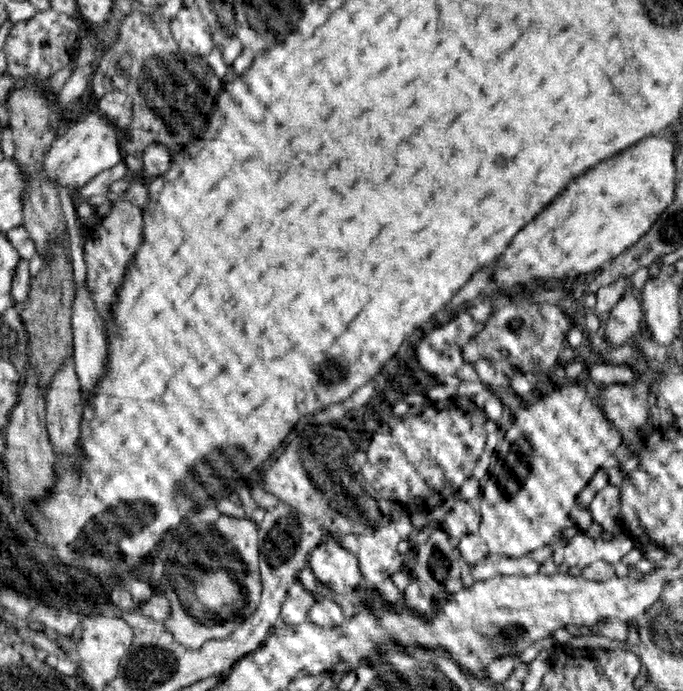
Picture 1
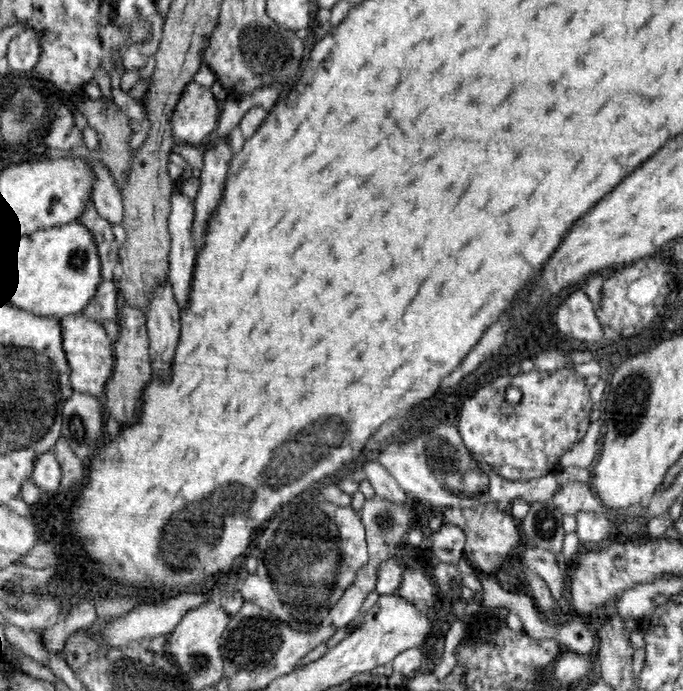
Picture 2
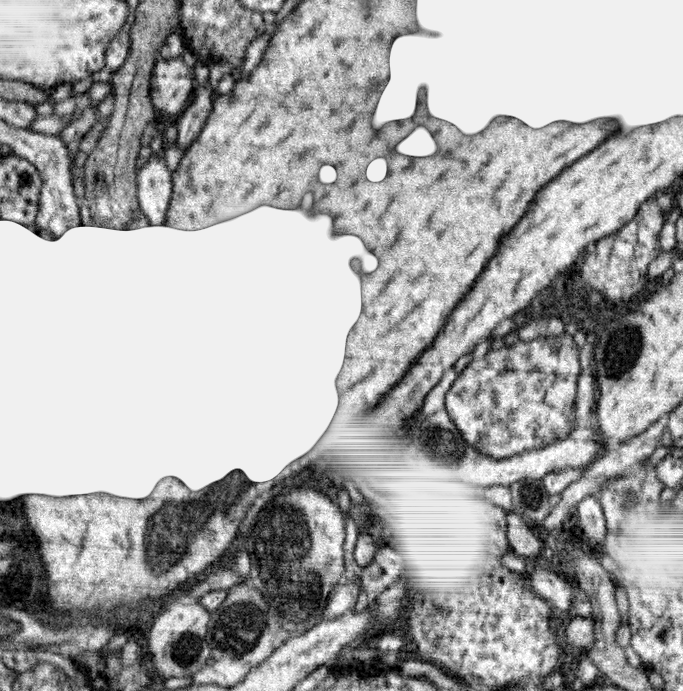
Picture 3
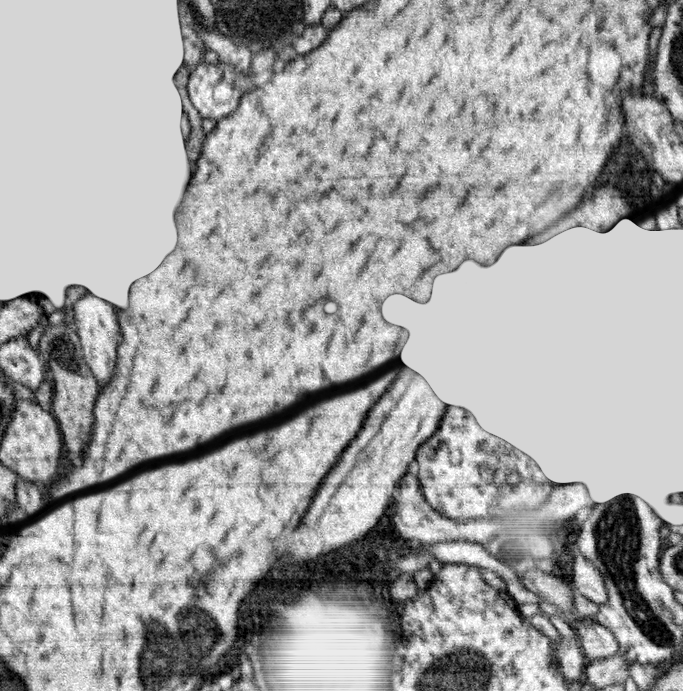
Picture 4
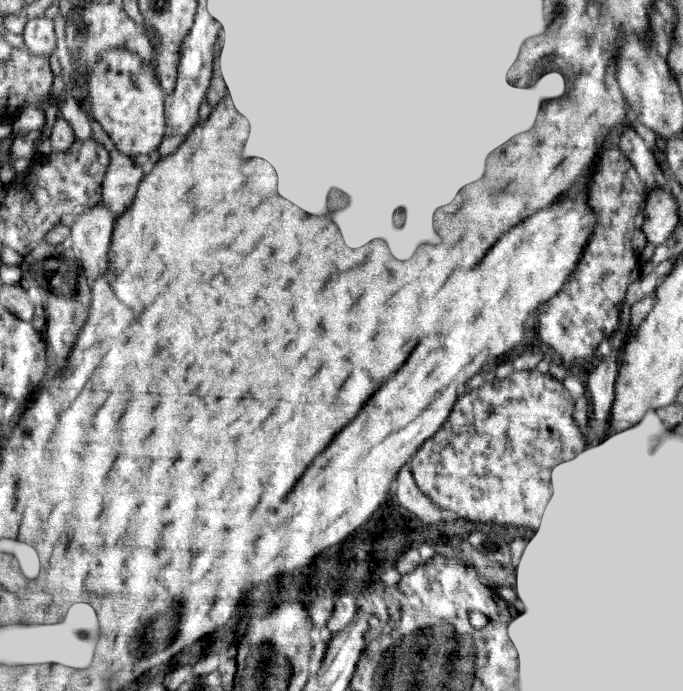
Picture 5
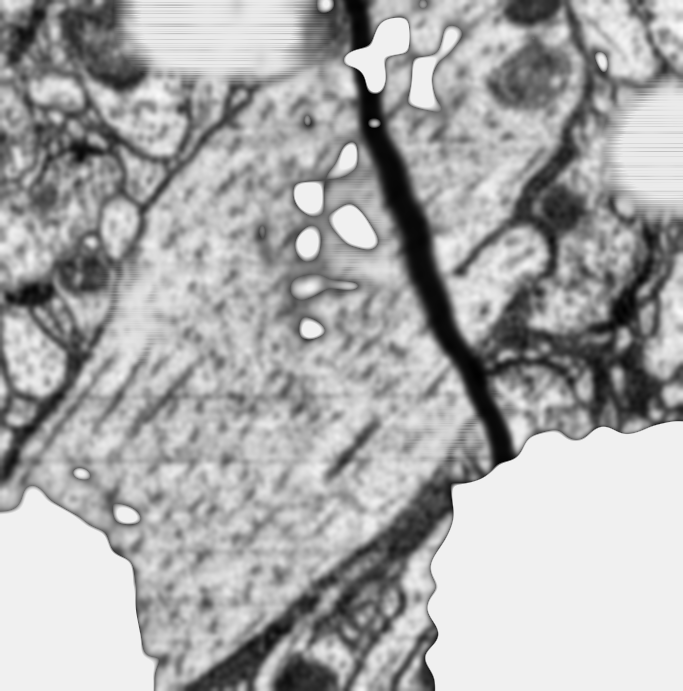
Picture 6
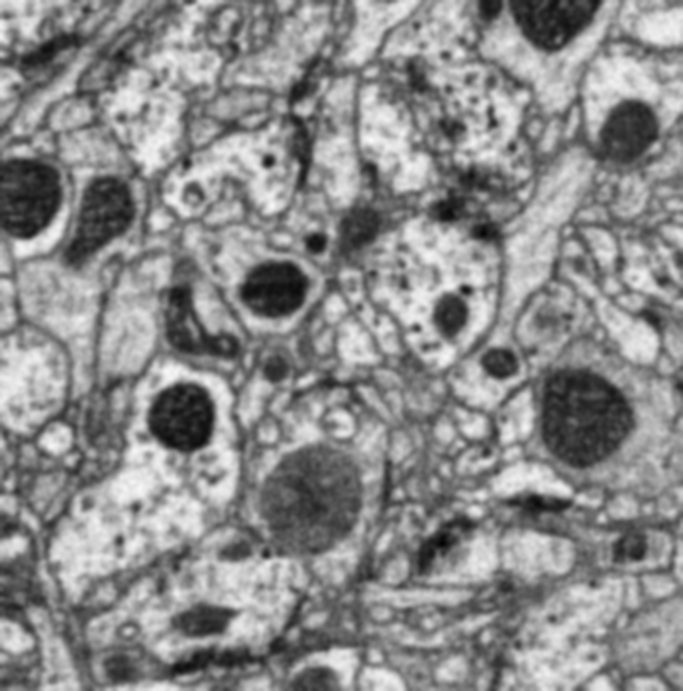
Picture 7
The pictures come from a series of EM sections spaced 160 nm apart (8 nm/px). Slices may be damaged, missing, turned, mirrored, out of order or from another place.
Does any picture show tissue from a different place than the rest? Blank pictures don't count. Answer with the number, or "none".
7

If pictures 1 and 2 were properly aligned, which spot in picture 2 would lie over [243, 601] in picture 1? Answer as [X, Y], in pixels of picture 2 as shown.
[350, 570]

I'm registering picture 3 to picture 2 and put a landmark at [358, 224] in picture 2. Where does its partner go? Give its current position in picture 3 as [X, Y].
[332, 199]

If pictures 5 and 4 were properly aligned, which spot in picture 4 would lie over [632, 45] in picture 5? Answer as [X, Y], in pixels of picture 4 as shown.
[606, 55]

